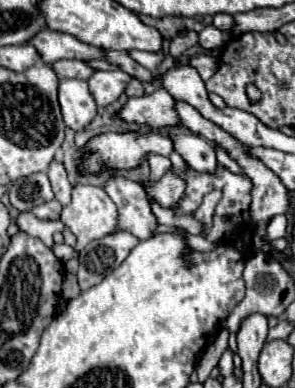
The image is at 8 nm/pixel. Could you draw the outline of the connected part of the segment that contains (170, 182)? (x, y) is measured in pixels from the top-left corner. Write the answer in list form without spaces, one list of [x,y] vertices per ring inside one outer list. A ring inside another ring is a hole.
[[[169,171],[161,181],[157,181],[157,185],[153,185],[153,197],[157,197],[161,205],[171,209],[173,209],[173,201],[177,201],[177,197],[181,197],[183,191],[185,191],[185,181],[177,181],[177,177],[173,177],[173,173]]]

